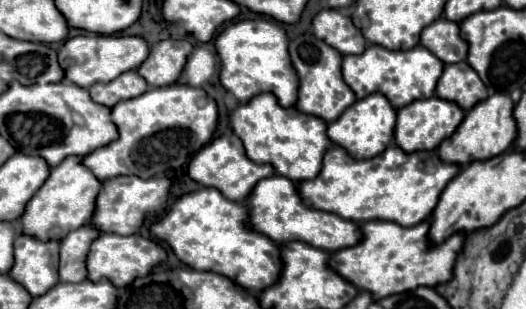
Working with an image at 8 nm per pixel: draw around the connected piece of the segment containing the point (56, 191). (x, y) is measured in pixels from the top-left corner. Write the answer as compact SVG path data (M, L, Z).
M72 156L66 158L64 162L60 162L60 166L50 170L48 180L42 184L42 188L32 196L32 200L26 204L24 214L20 216L20 226L22 226L22 234L32 236L40 242L48 242L48 230L52 226L60 226L62 230L62 238L68 236L72 230L84 226L84 222L90 220L92 210L94 210L94 198L100 190L100 180L96 180L96 176L82 166L82 158L80 156Z

